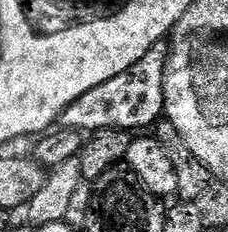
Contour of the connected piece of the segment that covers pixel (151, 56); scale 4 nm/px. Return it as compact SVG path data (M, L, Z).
M164 44L151 47L139 63L135 63L127 71L115 75L115 79L107 79L107 83L99 83L99 87L91 87L87 95L79 95L75 103L71 103L61 114L59 122L62 129L76 129L85 135L98 133L101 129L128 129L145 131L156 126L165 112L165 58L167 49Z

